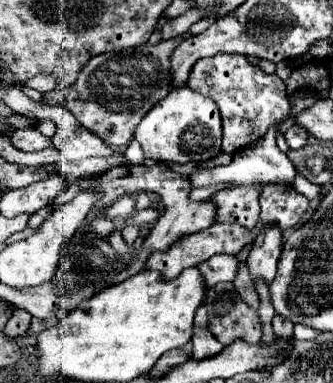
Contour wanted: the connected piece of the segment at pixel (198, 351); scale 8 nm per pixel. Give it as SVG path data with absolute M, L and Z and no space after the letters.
M201 305L195 313L195 327L193 327L193 339L191 341L193 341L191 357L195 357L195 359L213 357L223 349L223 345L219 345L219 341L215 341L215 337L211 337L211 331L207 329L205 305Z

